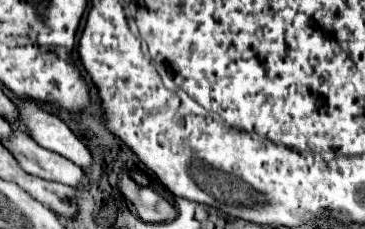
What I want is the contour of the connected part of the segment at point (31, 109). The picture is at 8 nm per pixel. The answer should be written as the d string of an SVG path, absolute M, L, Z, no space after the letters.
M21 101L19 113L25 117L25 121L29 121L29 127L33 127L33 141L37 141L41 147L59 153L81 169L89 169L93 165L89 149L59 117L43 111L39 105L33 105L33 101Z

